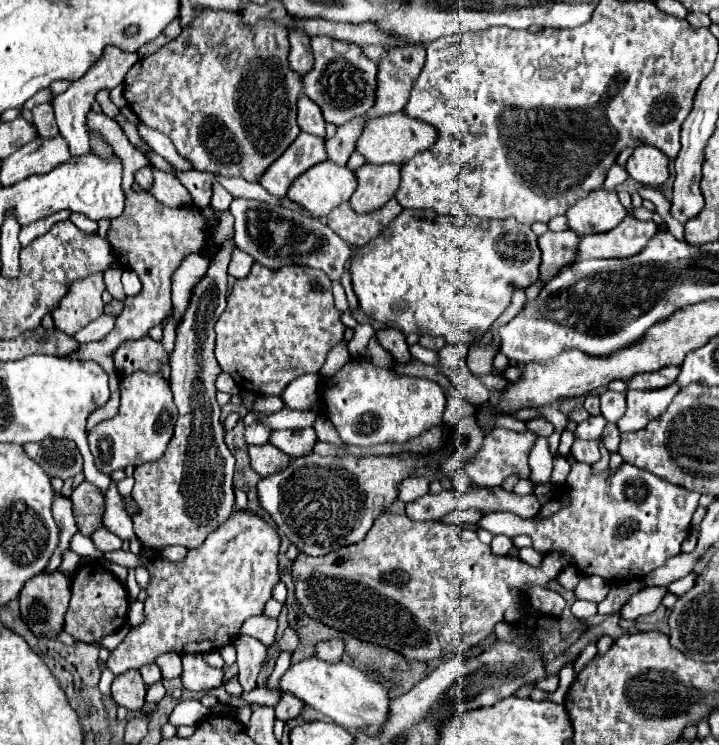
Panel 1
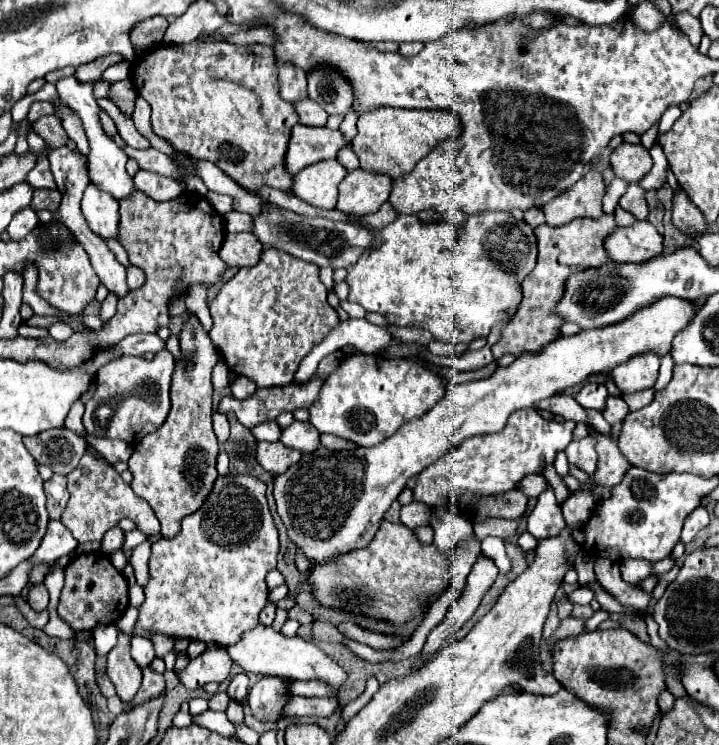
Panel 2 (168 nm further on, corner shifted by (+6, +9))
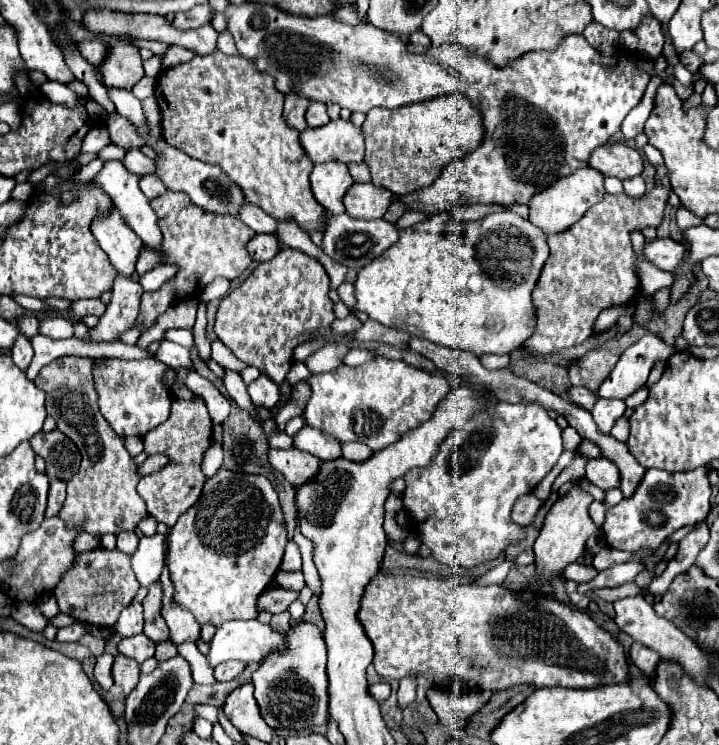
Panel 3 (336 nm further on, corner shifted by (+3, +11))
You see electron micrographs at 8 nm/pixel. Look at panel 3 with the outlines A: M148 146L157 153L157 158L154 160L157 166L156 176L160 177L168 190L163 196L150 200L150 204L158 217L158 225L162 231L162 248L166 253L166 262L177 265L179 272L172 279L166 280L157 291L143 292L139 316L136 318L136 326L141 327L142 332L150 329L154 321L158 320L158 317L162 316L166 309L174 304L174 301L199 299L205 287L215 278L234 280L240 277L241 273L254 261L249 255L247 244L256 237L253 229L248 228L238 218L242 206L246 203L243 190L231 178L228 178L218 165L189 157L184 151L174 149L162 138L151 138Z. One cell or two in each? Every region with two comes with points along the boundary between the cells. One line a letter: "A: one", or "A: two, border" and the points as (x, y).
A: two, border (168, 190), (182, 191), (192, 202), (207, 212), (223, 215), (229, 214), (237, 217)

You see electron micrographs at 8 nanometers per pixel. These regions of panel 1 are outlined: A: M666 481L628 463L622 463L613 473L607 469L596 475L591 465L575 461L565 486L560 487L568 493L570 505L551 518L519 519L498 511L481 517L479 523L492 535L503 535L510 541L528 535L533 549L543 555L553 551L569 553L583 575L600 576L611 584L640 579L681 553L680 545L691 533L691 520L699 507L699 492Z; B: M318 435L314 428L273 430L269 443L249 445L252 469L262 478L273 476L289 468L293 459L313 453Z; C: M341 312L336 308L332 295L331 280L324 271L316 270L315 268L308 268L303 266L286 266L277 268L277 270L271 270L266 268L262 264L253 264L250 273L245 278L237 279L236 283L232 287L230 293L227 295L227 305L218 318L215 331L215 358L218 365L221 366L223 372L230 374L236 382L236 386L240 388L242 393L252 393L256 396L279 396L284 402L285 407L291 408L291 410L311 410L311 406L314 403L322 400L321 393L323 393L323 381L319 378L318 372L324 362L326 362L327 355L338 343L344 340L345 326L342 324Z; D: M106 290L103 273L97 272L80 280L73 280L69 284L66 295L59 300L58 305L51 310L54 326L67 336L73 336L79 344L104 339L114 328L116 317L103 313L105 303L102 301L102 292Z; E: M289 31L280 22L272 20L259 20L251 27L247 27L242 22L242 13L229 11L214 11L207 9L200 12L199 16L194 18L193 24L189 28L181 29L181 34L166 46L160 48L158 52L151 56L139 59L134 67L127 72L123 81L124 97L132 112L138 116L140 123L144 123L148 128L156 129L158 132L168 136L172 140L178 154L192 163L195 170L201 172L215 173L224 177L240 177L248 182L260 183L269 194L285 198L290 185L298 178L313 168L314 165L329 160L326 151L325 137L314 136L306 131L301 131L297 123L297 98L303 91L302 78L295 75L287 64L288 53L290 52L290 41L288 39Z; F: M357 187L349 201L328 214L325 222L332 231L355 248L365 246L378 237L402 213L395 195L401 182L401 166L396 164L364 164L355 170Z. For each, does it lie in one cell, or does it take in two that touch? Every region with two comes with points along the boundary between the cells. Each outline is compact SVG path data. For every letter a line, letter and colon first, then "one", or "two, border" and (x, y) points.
A: one
B: two, border (268, 443), (272, 443), (287, 453), (292, 459)
C: two, border (316, 375), (312, 373), (300, 375), (283, 391), (281, 396)
D: two, border (102, 312), (79, 329), (73, 336)
E: two, border (300, 130), (284, 151), (265, 170), (259, 182)
F: two, border (394, 198), (391, 197), (376, 210), (367, 213), (356, 212), (349, 205), (349, 201)

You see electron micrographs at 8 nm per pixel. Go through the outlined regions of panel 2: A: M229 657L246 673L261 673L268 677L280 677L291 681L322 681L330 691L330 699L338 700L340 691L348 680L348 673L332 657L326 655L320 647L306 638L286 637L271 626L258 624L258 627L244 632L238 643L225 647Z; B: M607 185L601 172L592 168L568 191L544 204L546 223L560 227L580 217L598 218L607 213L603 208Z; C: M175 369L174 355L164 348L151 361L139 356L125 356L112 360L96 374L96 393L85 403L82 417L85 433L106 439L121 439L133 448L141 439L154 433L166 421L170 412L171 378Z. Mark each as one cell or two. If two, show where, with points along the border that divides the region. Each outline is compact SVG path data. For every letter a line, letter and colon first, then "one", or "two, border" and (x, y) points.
A: one
B: one
C: one

